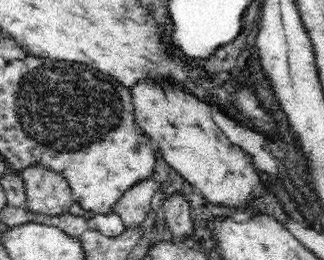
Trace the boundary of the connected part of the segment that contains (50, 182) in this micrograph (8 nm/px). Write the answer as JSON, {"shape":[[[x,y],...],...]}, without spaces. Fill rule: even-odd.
{"shape":[[[36,164],[21,170],[19,175],[26,189],[25,208],[29,211],[53,217],[65,213],[73,204],[70,185],[60,173]]]}

